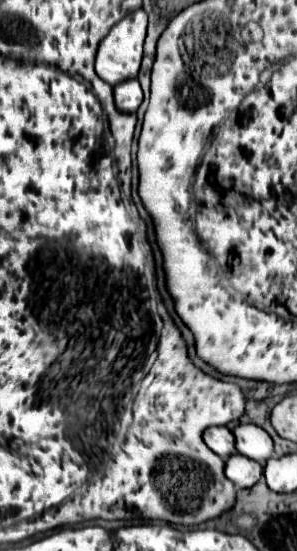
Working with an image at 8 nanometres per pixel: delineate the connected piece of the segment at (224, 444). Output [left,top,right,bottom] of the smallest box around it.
[203,426,235,460]

